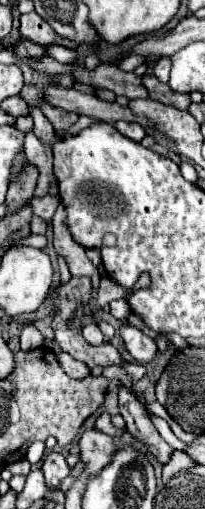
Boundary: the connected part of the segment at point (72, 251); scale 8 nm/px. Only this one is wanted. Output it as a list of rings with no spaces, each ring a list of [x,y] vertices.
[[[60,202],[52,219],[54,248],[66,260],[72,276],[82,276],[82,274],[84,276],[90,276],[94,288],[98,288],[100,274],[94,268],[94,264],[86,258],[84,248],[78,242],[74,242],[74,238],[70,236],[70,230],[68,230],[65,223],[66,217],[67,214],[66,210],[64,210],[64,204]]]

